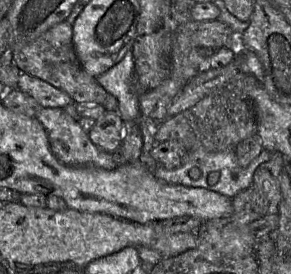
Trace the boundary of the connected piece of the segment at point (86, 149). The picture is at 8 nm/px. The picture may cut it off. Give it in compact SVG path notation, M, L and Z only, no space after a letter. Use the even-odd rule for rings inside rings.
M74 102L65 108L42 107L35 118L41 122L45 128L50 149L53 155L63 164L68 166L89 166L105 170L114 169L117 164L114 162L111 153L101 150L90 140L88 132L84 131L78 124L76 104Z

